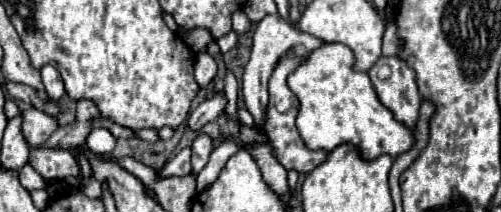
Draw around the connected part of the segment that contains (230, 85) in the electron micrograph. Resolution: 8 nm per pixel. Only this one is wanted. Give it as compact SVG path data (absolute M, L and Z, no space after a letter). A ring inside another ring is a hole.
M227 70L227 72L225 72L225 94L229 96L229 108L227 108L225 112L227 112L235 122L237 122L237 116L235 116L235 110L237 110L237 90L239 90L239 84L237 84L233 72Z

